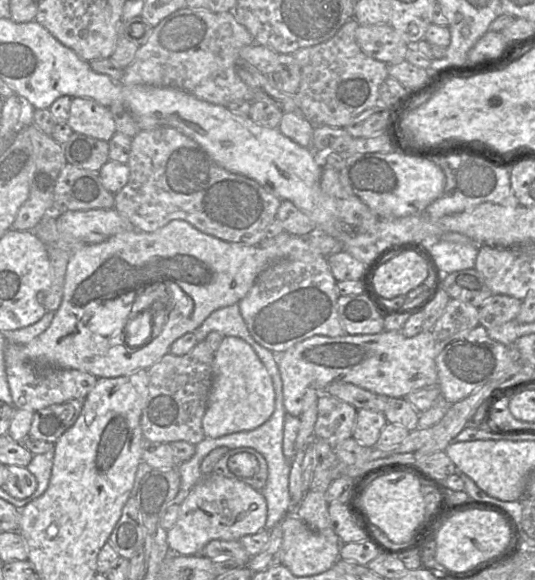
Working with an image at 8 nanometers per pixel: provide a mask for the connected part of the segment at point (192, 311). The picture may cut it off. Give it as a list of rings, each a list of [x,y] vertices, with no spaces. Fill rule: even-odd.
[[[183,220],[170,221],[153,232],[121,232],[100,243],[84,244],[71,256],[66,269],[61,305],[54,312],[51,325],[24,346],[25,353],[35,363],[76,369],[98,378],[115,378],[141,369],[147,370],[170,353],[171,345],[178,338],[194,332],[211,313],[238,304],[269,264],[285,257],[328,257],[341,251],[343,243],[320,228],[307,235],[293,236],[277,246],[251,246],[224,241],[199,231]],[[141,307],[148,314],[151,334],[142,346],[132,347],[126,343],[128,321],[133,314],[137,319]],[[156,317],[160,317],[160,331],[152,336]]]

